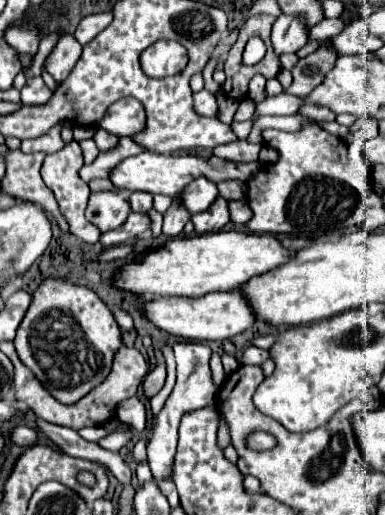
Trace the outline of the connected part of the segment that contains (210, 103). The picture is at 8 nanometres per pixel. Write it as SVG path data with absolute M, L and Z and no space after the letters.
M206 89L194 93L194 109L196 109L196 113L200 113L200 115L214 117L214 115L218 113L216 97L214 97L210 91L206 91Z

